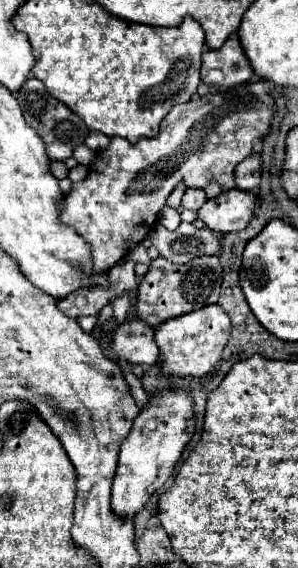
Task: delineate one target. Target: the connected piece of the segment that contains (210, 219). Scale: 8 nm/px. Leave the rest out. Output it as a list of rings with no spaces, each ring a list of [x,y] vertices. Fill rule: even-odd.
[[[234,188],[230,192],[220,194],[214,200],[206,200],[204,206],[200,208],[198,218],[210,230],[228,234],[228,232],[244,230],[254,218],[258,206],[260,206],[258,194]]]

